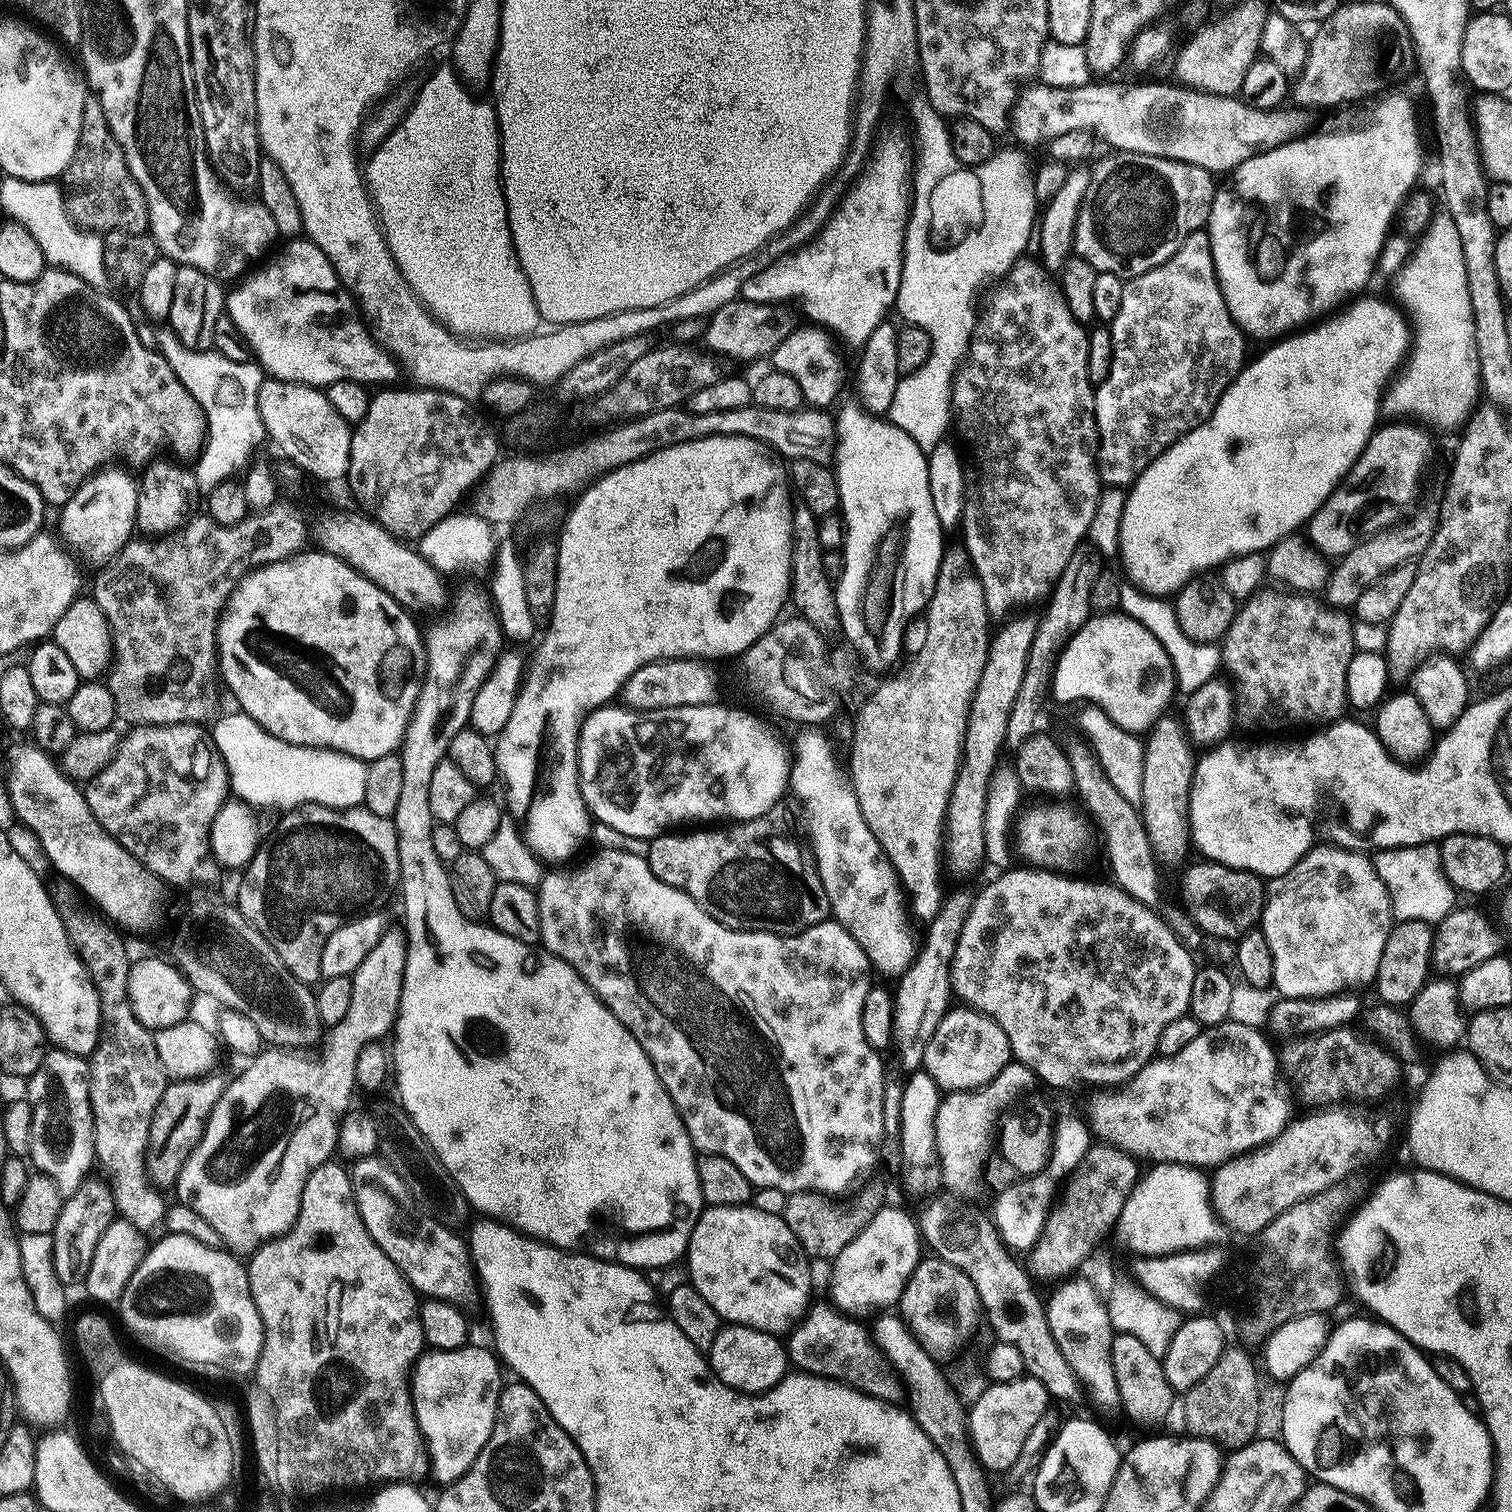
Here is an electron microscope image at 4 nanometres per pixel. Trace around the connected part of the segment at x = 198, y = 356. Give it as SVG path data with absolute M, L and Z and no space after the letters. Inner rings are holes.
M160 326L156 332L155 347L174 370L182 386L203 412L206 425L206 439L202 444L196 464L196 480L204 490L218 486L218 482L233 479L236 471L247 469L257 455L256 447L266 440L266 421L260 417L260 386L262 380L246 380L238 364L220 355L217 351L199 351L184 348L179 335L167 326Z

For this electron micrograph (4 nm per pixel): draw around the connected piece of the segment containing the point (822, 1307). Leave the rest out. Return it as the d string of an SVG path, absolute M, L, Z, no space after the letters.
M815 1304L799 1317L798 1323L791 1329L792 1337L786 1340L789 1361L795 1367L797 1364L801 1373L825 1376L830 1380L838 1380L841 1384L851 1384L853 1388L859 1388L869 1396L883 1397L886 1394L889 1401L899 1401L901 1389L892 1388L896 1384L895 1377L886 1367L865 1325L863 1328L858 1321L843 1316L838 1309L831 1308L828 1304Z

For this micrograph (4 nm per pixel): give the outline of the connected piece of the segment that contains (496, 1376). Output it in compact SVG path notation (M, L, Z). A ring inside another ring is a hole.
M465 1346L456 1348L452 1352L428 1350L423 1353L423 1362L417 1363L410 1373L410 1395L412 1397L412 1412L417 1418L423 1417L423 1412L432 1412L432 1420L438 1431L444 1435L444 1441L436 1448L436 1456L440 1460L449 1460L452 1464L444 1464L437 1470L436 1476L442 1483L451 1485L464 1475L465 1466L474 1463L478 1454L486 1446L490 1434L496 1425L496 1411L500 1401L501 1361L495 1351L484 1348Z

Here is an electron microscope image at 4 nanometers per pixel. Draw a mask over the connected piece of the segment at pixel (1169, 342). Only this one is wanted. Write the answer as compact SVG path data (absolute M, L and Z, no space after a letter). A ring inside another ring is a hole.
M1212 252L1174 253L1176 260L1168 262L1168 328L1148 328L1148 332L1116 332L1114 354L1116 368L1110 366L1110 374L1100 385L1104 392L1096 388L1096 430L1098 447L1096 458L1100 479L1105 485L1120 490L1136 483L1152 462L1176 440L1185 436L1189 428L1196 428L1203 420L1208 420L1222 398L1223 392L1236 381L1232 372L1244 369L1246 356L1240 353L1240 344L1246 340L1246 333L1239 326L1232 328L1236 319L1230 314L1226 302L1220 304L1224 297L1219 278L1216 275L1214 262L1208 264Z

